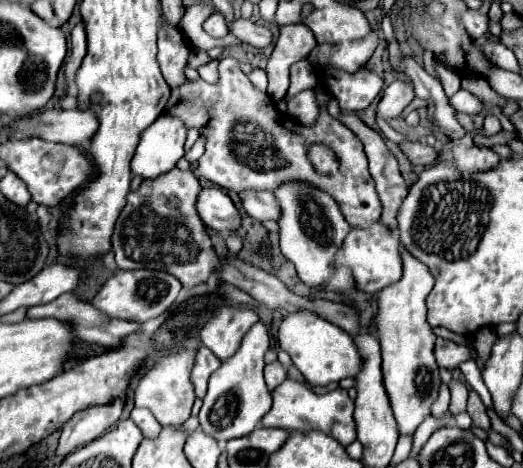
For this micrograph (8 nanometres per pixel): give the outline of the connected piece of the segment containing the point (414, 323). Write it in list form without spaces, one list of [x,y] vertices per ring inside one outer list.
[[[400,247],[404,273],[402,279],[380,289],[376,293],[376,317],[380,317],[380,347],[382,347],[382,373],[384,387],[394,409],[400,433],[412,435],[416,427],[430,413],[430,405],[436,399],[440,377],[436,361],[432,357],[432,345],[436,335],[426,321],[426,297],[432,291],[432,273],[416,257],[412,257],[404,247]]]

